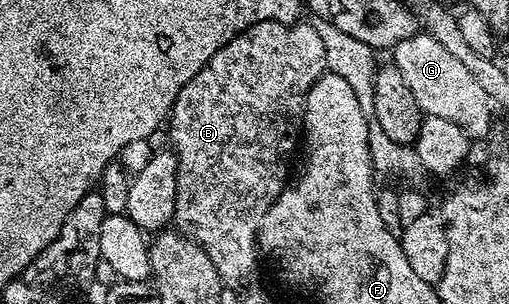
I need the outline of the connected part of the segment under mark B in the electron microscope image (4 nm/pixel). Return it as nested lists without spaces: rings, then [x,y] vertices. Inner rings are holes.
[[[266,19],[255,23],[240,35],[235,35],[213,57],[203,68],[181,89],[181,93],[171,106],[169,116],[169,127],[171,123],[170,150],[174,151],[177,157],[177,195],[175,197],[174,226],[182,231],[184,235],[191,238],[194,243],[201,245],[213,261],[213,269],[217,269],[220,279],[228,288],[243,287],[255,275],[255,270],[261,264],[261,256],[257,246],[259,237],[259,226],[265,217],[265,213],[277,201],[277,197],[287,186],[289,174],[287,170],[291,167],[291,154],[295,151],[295,142],[298,144],[301,139],[301,128],[303,126],[303,105],[307,102],[309,89],[327,71],[327,58],[325,57],[325,45],[321,45],[321,37],[317,29],[310,22],[308,23],[287,23],[277,19]]]

